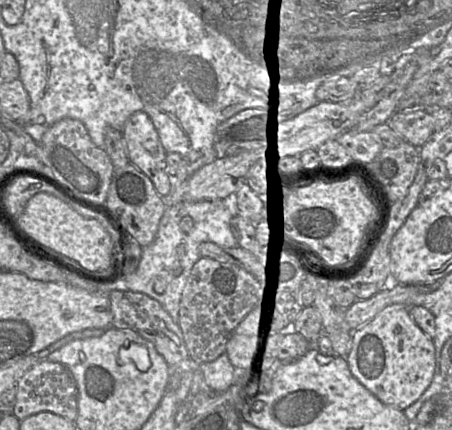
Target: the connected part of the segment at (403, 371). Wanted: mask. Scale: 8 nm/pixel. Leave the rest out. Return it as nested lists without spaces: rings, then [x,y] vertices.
[[[391,305],[372,320],[352,332],[352,348],[346,357],[353,376],[382,403],[405,410],[416,402],[430,386],[436,371],[436,350],[433,339],[427,336],[411,317],[408,306]]]

